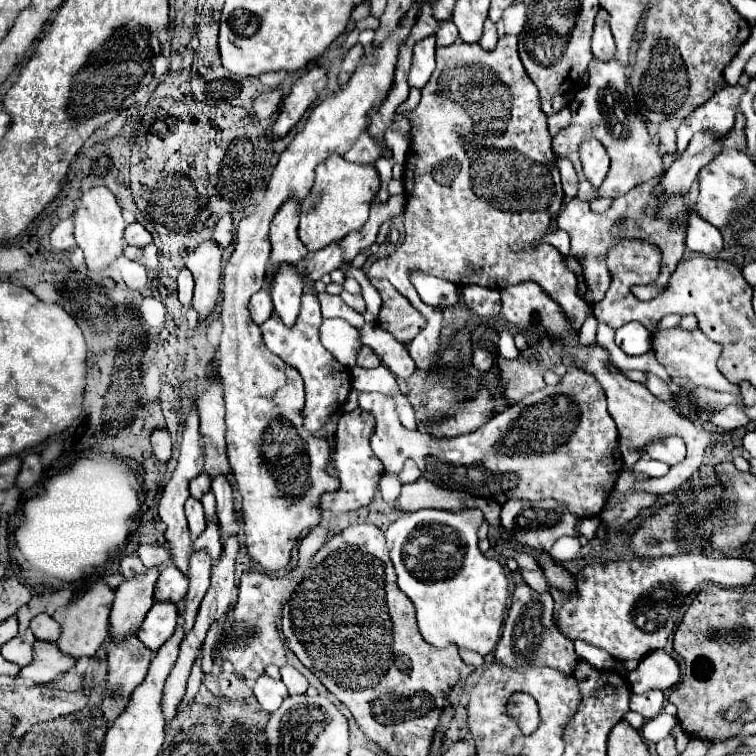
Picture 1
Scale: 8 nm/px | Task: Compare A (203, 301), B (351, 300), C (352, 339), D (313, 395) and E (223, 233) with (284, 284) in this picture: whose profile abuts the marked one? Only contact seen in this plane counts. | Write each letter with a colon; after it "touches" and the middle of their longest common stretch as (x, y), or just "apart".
A: apart
B: apart
C: apart
D: touches (296, 318)
E: apart

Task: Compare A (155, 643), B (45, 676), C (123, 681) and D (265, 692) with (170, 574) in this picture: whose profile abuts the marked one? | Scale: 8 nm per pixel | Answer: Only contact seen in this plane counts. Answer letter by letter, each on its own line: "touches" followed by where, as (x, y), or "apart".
A: touches (168, 600)
B: apart
C: apart
D: apart

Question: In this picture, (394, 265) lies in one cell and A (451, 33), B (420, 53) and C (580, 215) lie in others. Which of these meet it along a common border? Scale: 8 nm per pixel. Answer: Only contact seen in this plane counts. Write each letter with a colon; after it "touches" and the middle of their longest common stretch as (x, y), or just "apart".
A: touches (448, 45)
B: touches (434, 69)
C: touches (577, 282)

